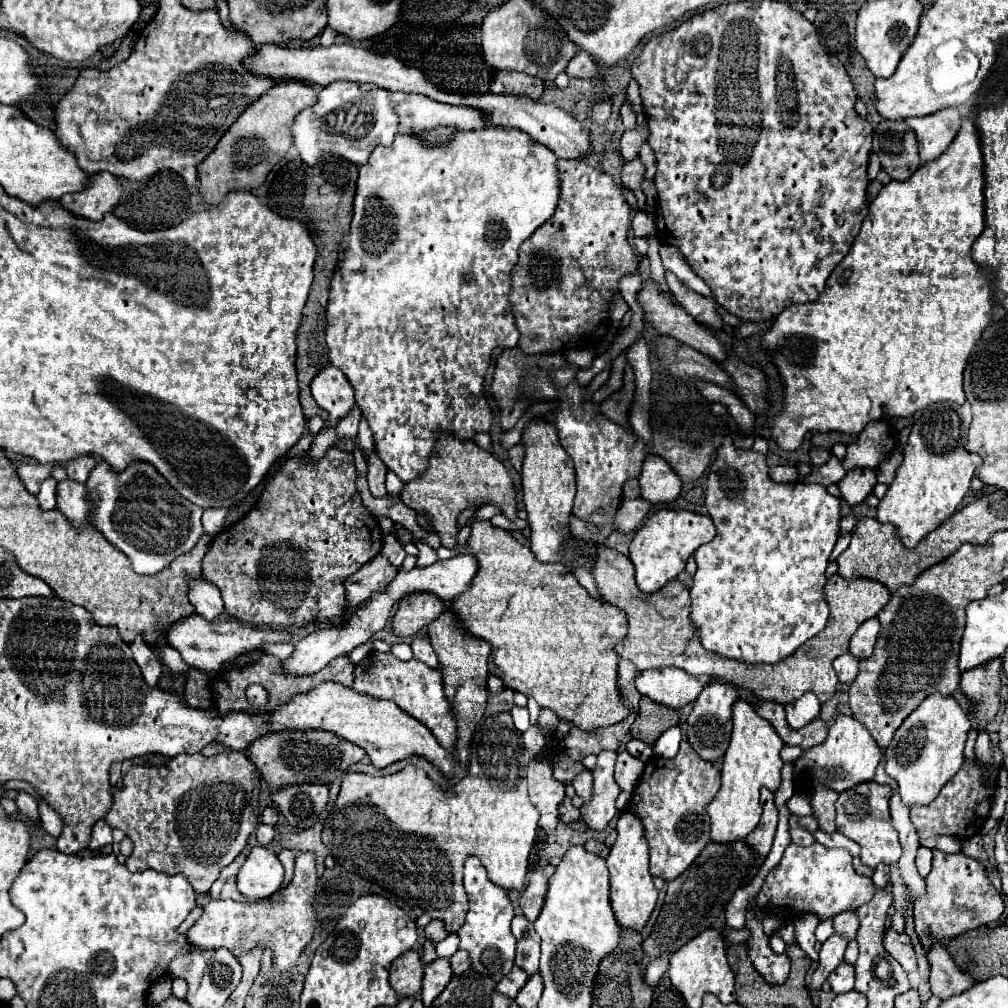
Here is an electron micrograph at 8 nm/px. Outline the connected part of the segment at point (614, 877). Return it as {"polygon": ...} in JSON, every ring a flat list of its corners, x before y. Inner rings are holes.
{"polygon":[[624,810,618,816,616,832,618,832,616,842,610,848,610,854,606,858,610,870,610,902,618,918,618,924,622,924,624,928,642,930,658,900,658,890,654,888,652,876,648,872,648,842,644,836,642,820,632,812]]}

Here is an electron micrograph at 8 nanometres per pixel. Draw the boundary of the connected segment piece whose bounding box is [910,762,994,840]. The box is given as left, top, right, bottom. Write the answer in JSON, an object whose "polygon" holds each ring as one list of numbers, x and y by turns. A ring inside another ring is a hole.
{"polygon":[[978,762,974,764,964,764,958,774,942,788,942,792,938,794,938,798,926,806,914,806,910,808,910,820,916,828,918,838,930,838,936,834,948,834,948,836,956,836,960,840,966,840,974,834,980,832,982,824,988,818,988,810,992,804,994,794,990,792,990,788,982,782,982,766,978,766]]}

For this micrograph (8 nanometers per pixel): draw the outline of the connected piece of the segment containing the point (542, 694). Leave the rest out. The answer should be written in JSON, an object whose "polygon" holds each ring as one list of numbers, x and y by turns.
{"polygon":[[474,522,472,524,472,534,466,542,472,550,472,554,478,558,478,564,480,564,480,572,476,574,476,578,472,580,470,584,470,590,466,590,464,594,460,594,456,600,452,600,452,608,454,612,458,614,460,622,470,630,470,634,474,634,476,638,482,638,486,642,490,642,492,646,492,654,488,660,488,669,490,674,502,678,504,686,506,688,512,688,512,690,518,690,526,696,532,696,536,698,538,704,554,710,562,720,568,720,568,722,574,722,578,728,582,730,594,730,598,726,610,726,614,722,620,722,622,718,626,718,628,714,628,708,620,702,620,696,618,696,618,686,616,686,616,668,618,668,618,656,614,652,614,644,620,642,624,636,626,636,626,612,622,608,616,608,612,604,600,604,598,598,592,598,588,594,586,588,582,588,578,584,578,580,574,578,574,574,562,564,562,562,538,562,536,556,530,552,528,546,522,546,508,530,502,530,502,528,494,528,490,522]]}

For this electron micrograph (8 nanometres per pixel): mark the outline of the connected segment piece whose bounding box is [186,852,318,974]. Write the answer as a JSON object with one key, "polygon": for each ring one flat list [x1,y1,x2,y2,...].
{"polygon":[[302,852,294,862,294,878,288,886,280,888,272,900,256,902,236,902,236,900,210,900,204,906,202,918,186,932,190,944,202,952,226,948,236,958,254,948,272,952,272,970,276,974,292,972,298,964,302,950,310,944,314,930,318,928,316,916,316,896,318,896,318,874,316,874,316,854]]}

